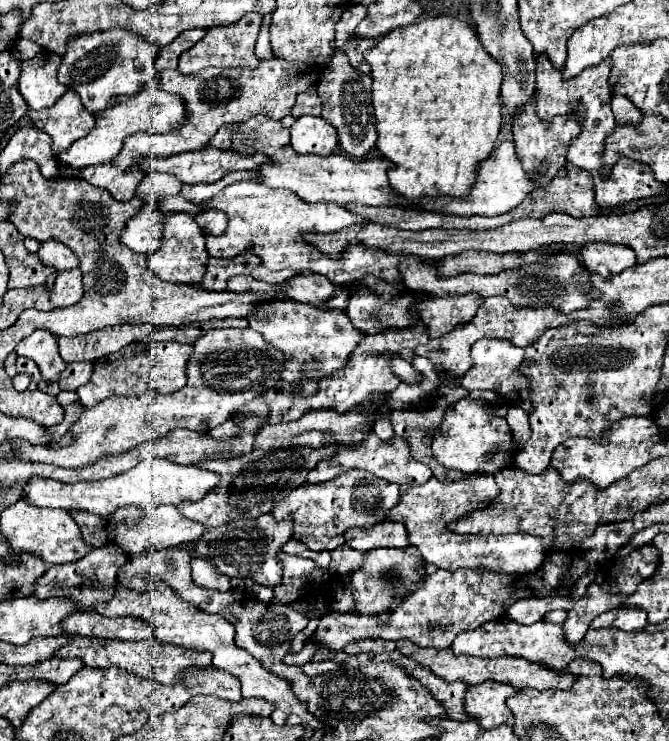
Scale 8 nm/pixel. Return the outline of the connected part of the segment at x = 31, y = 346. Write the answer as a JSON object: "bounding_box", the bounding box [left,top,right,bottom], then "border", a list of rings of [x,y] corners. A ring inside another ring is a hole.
{"bounding_box":[16,330,66,396],"border":[[[36,330],[16,346],[16,354],[32,358],[42,370],[38,390],[48,392],[52,396],[60,392],[58,374],[66,368],[66,362],[58,354],[58,336],[48,330]]]}

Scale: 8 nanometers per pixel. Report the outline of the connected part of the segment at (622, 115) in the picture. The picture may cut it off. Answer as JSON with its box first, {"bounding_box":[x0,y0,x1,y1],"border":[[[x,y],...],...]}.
{"bounding_box":[612,96,642,124],"border":[[[612,96],[612,112],[618,124],[640,124],[642,112],[626,98],[626,96]]]}

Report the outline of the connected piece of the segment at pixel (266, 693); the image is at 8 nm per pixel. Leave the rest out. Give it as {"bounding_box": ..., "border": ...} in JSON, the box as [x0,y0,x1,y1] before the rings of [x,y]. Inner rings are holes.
{"bounding_box":[94,580,310,724],"border":[[[152,580],[152,586],[148,592],[144,594],[136,594],[132,590],[124,590],[124,586],[116,586],[116,594],[110,602],[106,604],[98,604],[94,606],[96,612],[100,612],[102,616],[114,618],[114,616],[134,616],[134,618],[144,618],[148,624],[154,626],[154,636],[162,642],[170,642],[182,648],[188,648],[192,652],[210,652],[214,656],[214,666],[220,670],[230,672],[232,676],[236,676],[242,684],[242,698],[264,698],[276,704],[274,712],[270,714],[274,724],[302,724],[302,714],[310,714],[306,708],[306,702],[300,702],[292,688],[284,678],[278,678],[276,674],[268,672],[262,668],[262,664],[252,658],[246,650],[238,648],[234,644],[234,632],[232,632],[232,624],[224,618],[220,618],[220,614],[206,614],[200,612],[196,606],[192,606],[190,602],[180,600],[178,594],[174,594],[174,590],[168,590],[168,586],[164,586],[164,582],[156,582]]]}

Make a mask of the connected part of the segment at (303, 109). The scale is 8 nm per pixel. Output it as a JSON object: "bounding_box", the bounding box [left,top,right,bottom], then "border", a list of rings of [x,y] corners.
{"bounding_box":[292,92,322,118],"border":[[[316,92],[300,94],[300,98],[296,100],[296,106],[292,108],[294,118],[298,118],[302,114],[320,114],[320,112],[322,112],[322,102],[320,102]]]}

